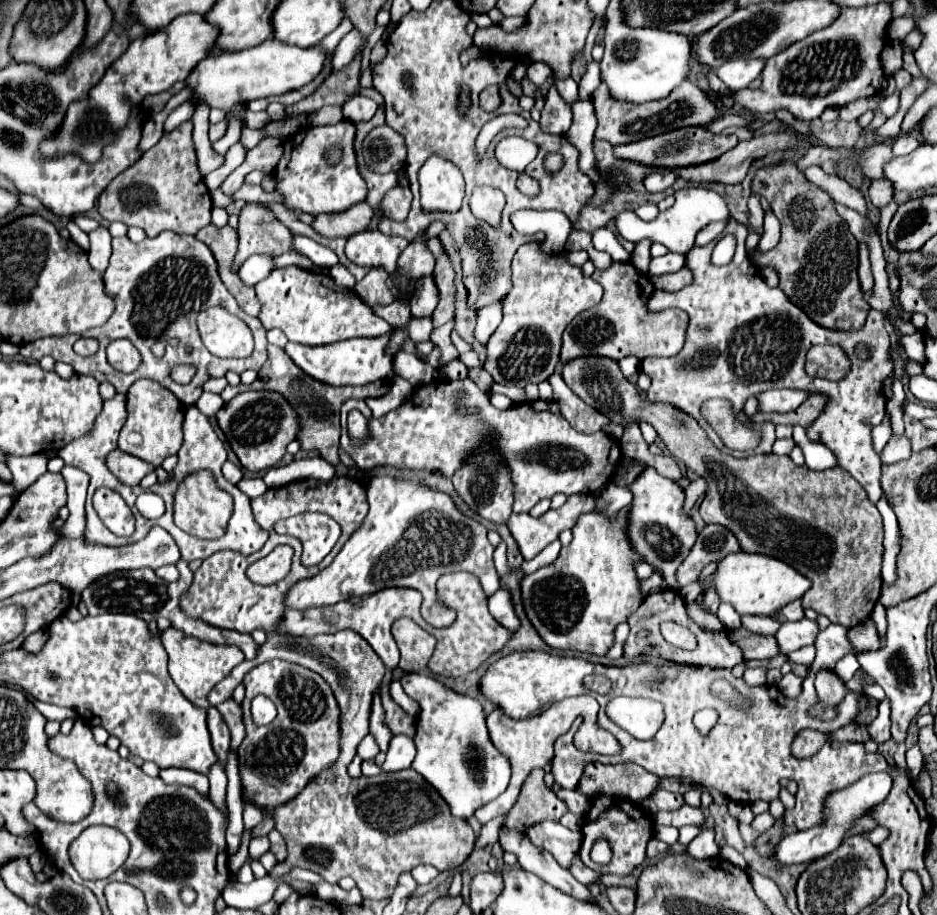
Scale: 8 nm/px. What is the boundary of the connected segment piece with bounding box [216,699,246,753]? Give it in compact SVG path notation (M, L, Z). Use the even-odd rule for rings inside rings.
M228 699L228 701L220 703L216 709L222 713L222 717L232 733L232 751L236 753L240 741L246 737L246 729L244 729L244 721L242 721L242 707L234 699Z

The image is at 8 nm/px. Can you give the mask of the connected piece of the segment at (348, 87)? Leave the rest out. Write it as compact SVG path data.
M358 53L344 69L330 73L330 77L324 79L324 83L308 97L298 101L292 107L286 107L286 115L312 115L324 105L342 105L348 97L354 93L362 93L366 97L372 97L374 101L380 101L380 95L376 89L366 89L362 91L360 87L360 63L362 63L362 53Z

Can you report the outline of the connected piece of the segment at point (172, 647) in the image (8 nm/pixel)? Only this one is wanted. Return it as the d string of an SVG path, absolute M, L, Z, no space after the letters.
M168 629L162 633L162 643L164 649L170 657L168 669L170 669L170 677L176 681L176 687L180 689L180 693L192 701L198 707L208 709L208 693L210 689L220 683L238 663L244 661L242 651L234 649L234 645L210 645L208 641L198 641L196 637L186 637L184 633L178 633L178 629Z

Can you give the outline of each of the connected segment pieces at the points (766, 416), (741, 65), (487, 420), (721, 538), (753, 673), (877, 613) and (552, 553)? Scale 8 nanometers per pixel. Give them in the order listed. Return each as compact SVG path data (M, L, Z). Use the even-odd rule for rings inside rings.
M812 395L802 407L798 407L792 413L784 413L784 415L782 413L756 413L754 421L756 423L772 421L774 425L800 425L808 429L818 419L818 415L824 411L826 403L828 403L826 395Z
M734 59L726 61L716 75L730 87L730 89L746 89L754 79L760 77L764 69L764 59Z
M458 379L450 383L430 383L414 391L412 399L398 409L376 419L364 401L350 399L342 405L342 447L356 463L368 465L396 465L408 469L436 469L446 477L452 477L462 461L486 443L496 443L502 449L514 479L514 513L528 513L540 499L552 499L556 493L598 493L608 485L610 449L614 439L604 433L584 435L570 427L554 401L520 403L506 411L498 411L490 405L488 393L480 391L470 379ZM464 391L466 395L456 395ZM456 405L480 407L482 411L472 417L460 417L454 413ZM358 409L368 419L368 437L364 443L352 445L346 429L348 411Z
M706 525L698 534L698 539L690 551L690 555L678 567L678 585L684 587L692 581L698 581L700 571L710 561L722 561L722 557L730 553L738 553L736 537L722 525Z
M754 667L744 673L744 681L748 685L764 685L766 683L766 667Z
M876 603L874 607L874 613L872 613L872 621L876 623L876 629L878 629L878 635L882 639L882 643L886 641L886 609L882 603Z
M554 541L554 543L550 543L548 547L544 547L532 561L528 561L528 563L522 563L522 571L524 573L534 573L534 571L538 571L540 567L546 567L546 565L550 565L556 557L558 557L558 553L560 553L560 541Z

